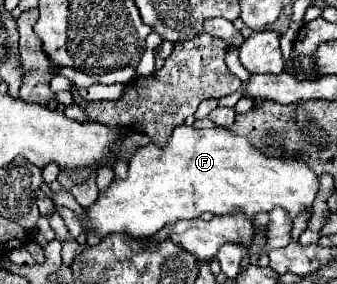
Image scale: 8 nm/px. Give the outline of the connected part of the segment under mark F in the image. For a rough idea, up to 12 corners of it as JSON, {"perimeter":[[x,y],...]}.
{"perimeter":[[222,127],[140,147],[86,213],[148,237],[204,211],[312,219],[318,175]]}

